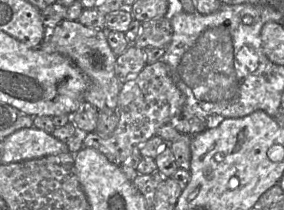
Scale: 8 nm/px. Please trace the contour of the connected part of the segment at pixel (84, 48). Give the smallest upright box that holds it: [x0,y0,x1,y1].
[39,20,121,112]

